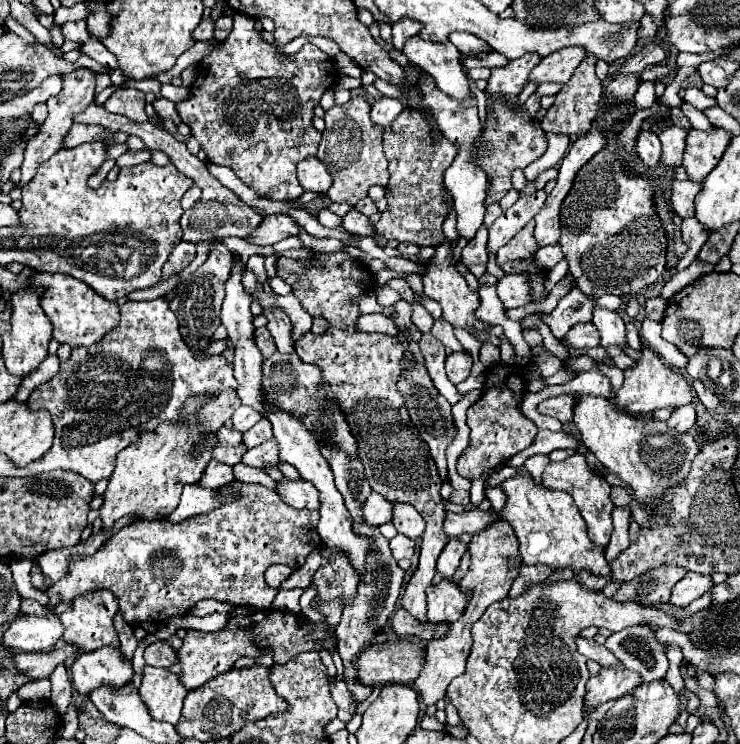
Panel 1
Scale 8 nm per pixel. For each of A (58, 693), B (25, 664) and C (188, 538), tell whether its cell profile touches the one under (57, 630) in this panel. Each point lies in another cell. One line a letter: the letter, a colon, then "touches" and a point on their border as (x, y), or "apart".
A: apart
B: touches (29, 651)
C: touches (48, 597)

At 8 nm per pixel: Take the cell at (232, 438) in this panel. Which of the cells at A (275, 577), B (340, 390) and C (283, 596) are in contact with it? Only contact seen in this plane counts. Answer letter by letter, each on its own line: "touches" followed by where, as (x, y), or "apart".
A: apart
B: apart
C: apart

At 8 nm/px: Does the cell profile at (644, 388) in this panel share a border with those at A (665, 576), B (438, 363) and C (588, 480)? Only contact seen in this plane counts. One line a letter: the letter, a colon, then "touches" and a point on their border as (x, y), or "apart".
A: apart
B: apart
C: apart

